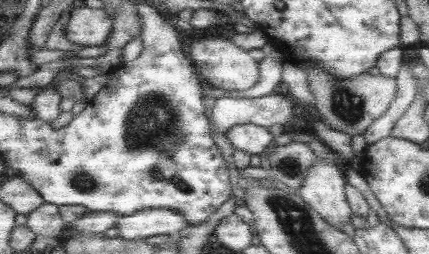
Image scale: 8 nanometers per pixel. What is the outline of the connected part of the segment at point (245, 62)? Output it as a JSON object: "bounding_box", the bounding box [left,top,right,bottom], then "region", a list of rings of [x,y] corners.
{"bounding_box":[190,39,259,92],"region":[[[204,39],[194,43],[190,50],[190,59],[196,64],[206,85],[229,92],[248,92],[258,82],[259,73],[259,63],[248,52],[226,39]]]}

